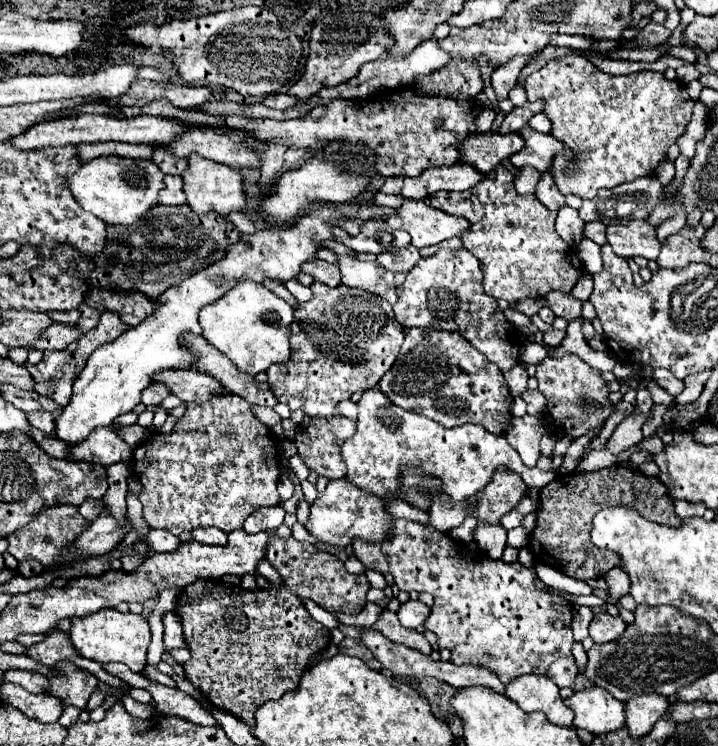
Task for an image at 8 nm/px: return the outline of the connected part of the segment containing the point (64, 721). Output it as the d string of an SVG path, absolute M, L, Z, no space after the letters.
M66 706L64 712L62 712L62 718L60 718L58 722L60 722L60 726L70 728L70 726L74 725L78 721L79 715L80 710L78 710L76 706Z

